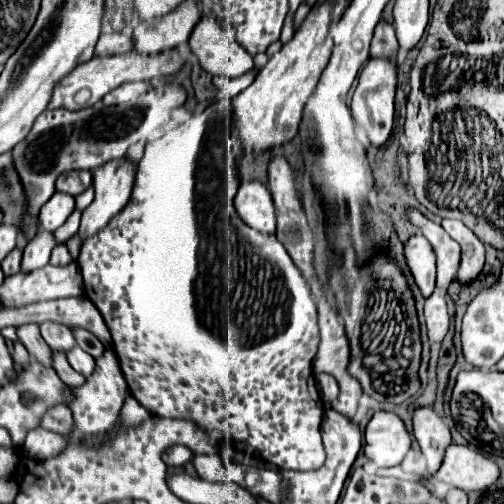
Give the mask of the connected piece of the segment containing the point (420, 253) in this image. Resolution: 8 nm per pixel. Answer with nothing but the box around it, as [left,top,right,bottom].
[406,234,436,298]

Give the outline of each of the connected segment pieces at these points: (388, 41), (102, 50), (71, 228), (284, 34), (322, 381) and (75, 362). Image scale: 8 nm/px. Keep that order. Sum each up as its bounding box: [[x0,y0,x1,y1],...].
[[370,20,398,60],[96,32,134,56],[54,210,80,244],[280,13,295,44],[316,374,338,402],[68,346,94,378]]

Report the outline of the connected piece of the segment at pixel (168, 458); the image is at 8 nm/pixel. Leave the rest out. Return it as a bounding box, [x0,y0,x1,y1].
[162,444,192,466]

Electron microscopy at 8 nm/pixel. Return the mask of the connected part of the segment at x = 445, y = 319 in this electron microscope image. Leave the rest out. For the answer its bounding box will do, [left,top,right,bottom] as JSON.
[424,292,450,342]

